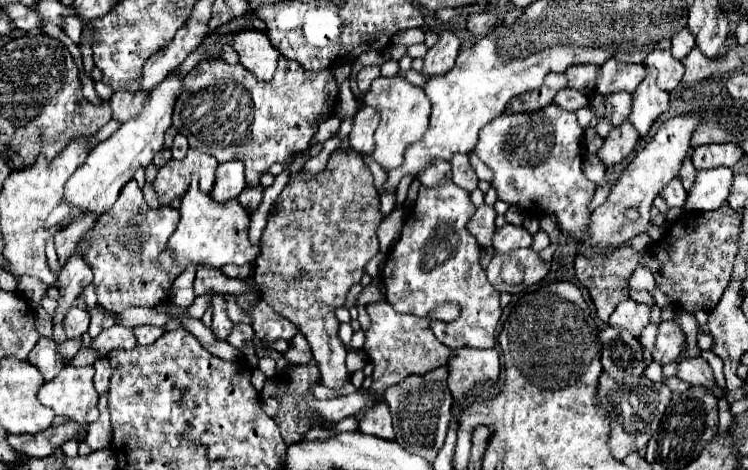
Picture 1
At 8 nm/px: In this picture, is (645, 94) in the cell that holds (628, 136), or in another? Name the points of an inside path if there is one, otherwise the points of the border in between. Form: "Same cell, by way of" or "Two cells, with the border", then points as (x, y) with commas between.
Two cells, with the border (628, 120), (630, 120), (632, 122), (632, 125), (639, 131), (640, 137), (643, 140)

